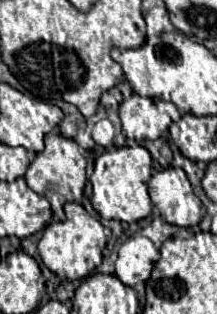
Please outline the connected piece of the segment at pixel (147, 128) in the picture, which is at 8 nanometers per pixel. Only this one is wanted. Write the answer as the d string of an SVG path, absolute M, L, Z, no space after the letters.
M132 94L120 104L122 132L134 140L156 140L172 122L180 120L174 104Z

